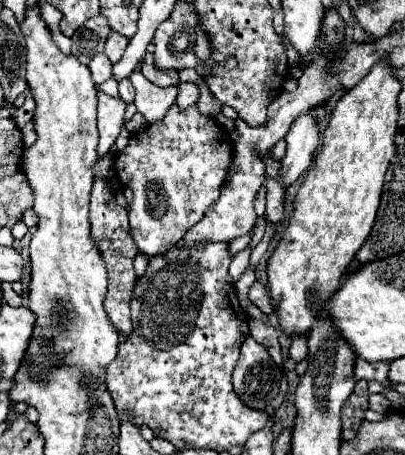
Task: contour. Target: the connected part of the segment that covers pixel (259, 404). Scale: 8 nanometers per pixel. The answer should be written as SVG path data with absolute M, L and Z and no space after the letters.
M252 337L240 347L240 359L236 363L232 381L234 391L250 409L266 411L280 391L282 369L276 367L268 351Z

